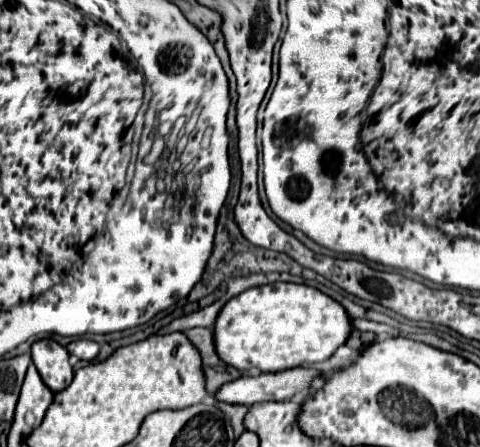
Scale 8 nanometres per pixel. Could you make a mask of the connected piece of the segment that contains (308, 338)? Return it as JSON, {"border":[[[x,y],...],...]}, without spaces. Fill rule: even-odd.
{"border":[[[275,282],[257,286],[231,298],[215,322],[215,348],[221,360],[237,370],[259,368],[261,372],[281,372],[301,364],[329,360],[353,332],[351,316],[345,308],[305,284]]]}

